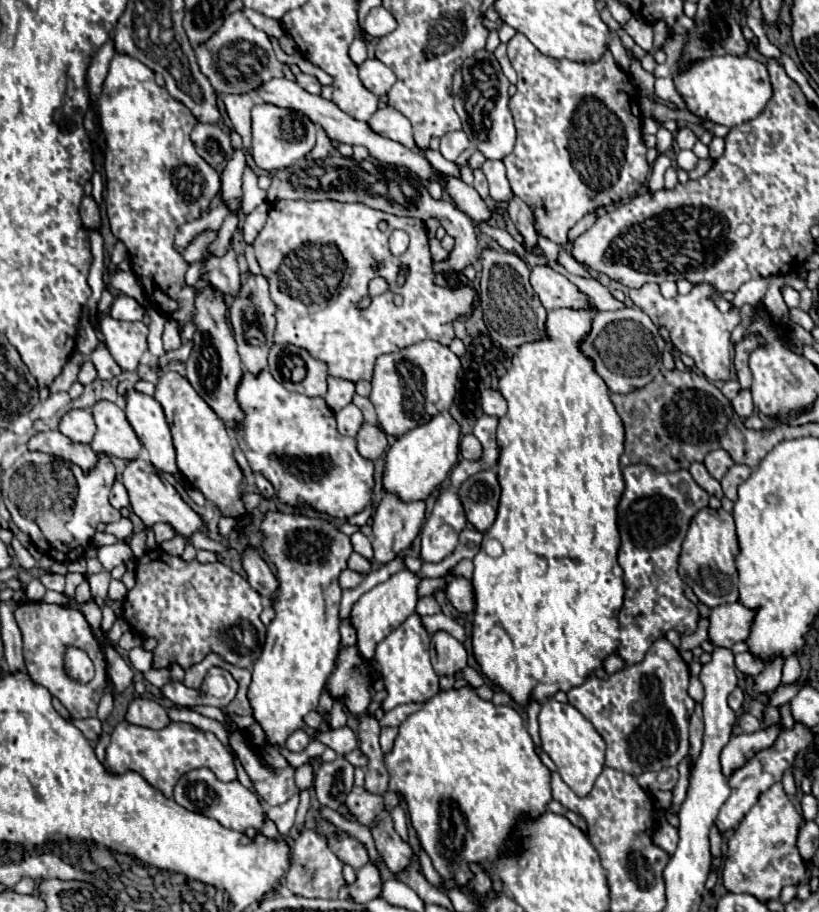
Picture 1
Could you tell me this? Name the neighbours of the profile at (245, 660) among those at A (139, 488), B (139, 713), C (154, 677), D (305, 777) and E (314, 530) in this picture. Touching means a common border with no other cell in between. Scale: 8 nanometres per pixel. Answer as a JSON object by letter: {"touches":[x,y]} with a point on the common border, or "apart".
{"A":{"touches":[143,555]},"B":"apart","C":{"touches":[159,668]},"D":"apart","E":{"touches":[261,649]}}

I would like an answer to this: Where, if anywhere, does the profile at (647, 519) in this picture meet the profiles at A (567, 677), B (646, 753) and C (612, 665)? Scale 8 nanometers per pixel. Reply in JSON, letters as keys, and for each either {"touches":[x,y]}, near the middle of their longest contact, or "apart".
{"A":{"touches":[617,558]},"B":{"touches":[645,652]},"C":{"touches":[622,658]}}

